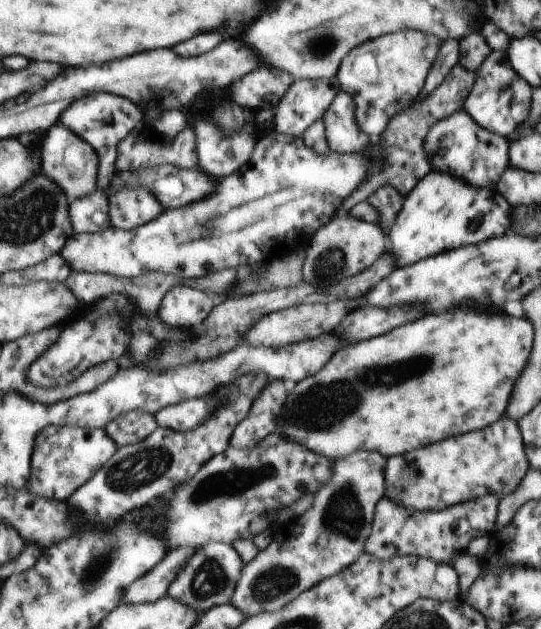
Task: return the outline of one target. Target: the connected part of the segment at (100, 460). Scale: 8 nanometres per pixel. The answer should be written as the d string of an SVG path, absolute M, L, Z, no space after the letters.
M52 425L39 436L28 490L42 498L46 496L48 500L67 502L106 467L107 462L119 451L119 447L105 428L82 429Z

